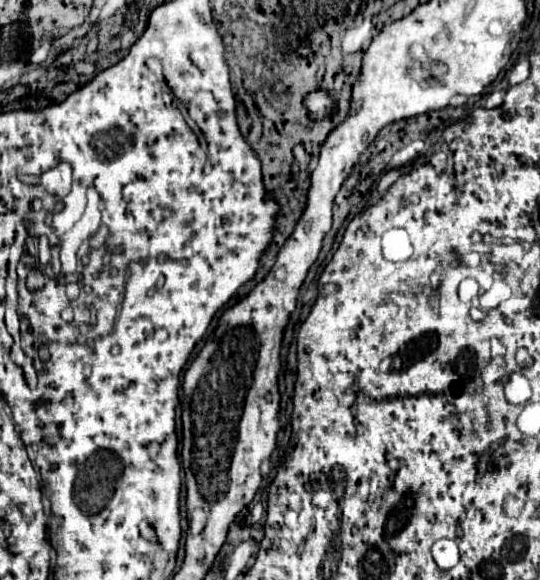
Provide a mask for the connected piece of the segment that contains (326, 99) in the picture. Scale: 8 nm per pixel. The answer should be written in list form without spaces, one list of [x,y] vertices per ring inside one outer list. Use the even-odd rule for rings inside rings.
[[[320,87],[304,95],[304,107],[308,109],[308,117],[314,117],[314,121],[324,121],[336,113],[338,103],[328,89]]]

